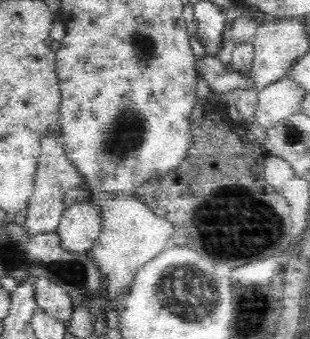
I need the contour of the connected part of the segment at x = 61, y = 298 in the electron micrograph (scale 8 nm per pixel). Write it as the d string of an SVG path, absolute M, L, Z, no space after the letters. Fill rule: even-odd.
M46 276L36 279L36 305L40 306L44 313L54 319L68 323L73 316L74 303L66 290Z

